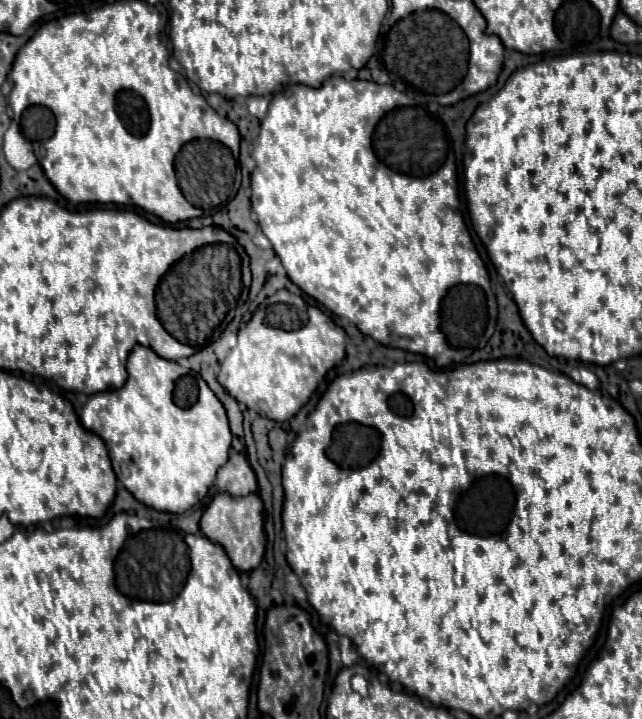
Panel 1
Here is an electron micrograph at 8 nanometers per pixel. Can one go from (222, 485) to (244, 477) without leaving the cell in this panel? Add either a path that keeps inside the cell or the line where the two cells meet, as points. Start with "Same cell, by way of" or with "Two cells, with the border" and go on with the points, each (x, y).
Same cell, by way of (232, 472)

